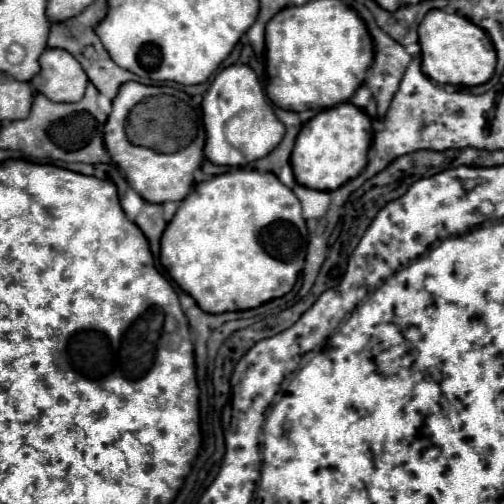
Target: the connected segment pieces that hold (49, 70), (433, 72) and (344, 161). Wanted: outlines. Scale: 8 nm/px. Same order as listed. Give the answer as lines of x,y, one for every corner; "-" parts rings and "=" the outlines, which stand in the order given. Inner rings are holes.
47,48
41,58
41,72
31,80
31,84
37,88
37,92
45,94
51,102
79,102
87,88
87,74
81,68
81,64
63,48
=
429,10
419,24
419,44
423,56
421,68
423,72
429,72
429,78
439,84
481,86
495,74
497,54
493,50
491,38
485,34
485,30
455,12
=
345,102
341,106
321,110
317,116
303,124
293,148
291,166
297,182
313,190
337,190
365,168
371,140
371,118
361,108

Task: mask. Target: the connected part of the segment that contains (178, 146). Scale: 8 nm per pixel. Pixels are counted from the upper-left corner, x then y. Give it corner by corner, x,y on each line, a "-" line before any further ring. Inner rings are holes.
125,82
121,86
105,124
105,146
113,162
117,162
131,188
155,204
183,200
189,194
193,172
203,162
205,138
199,108
191,108
187,102
165,94
159,86
139,82

